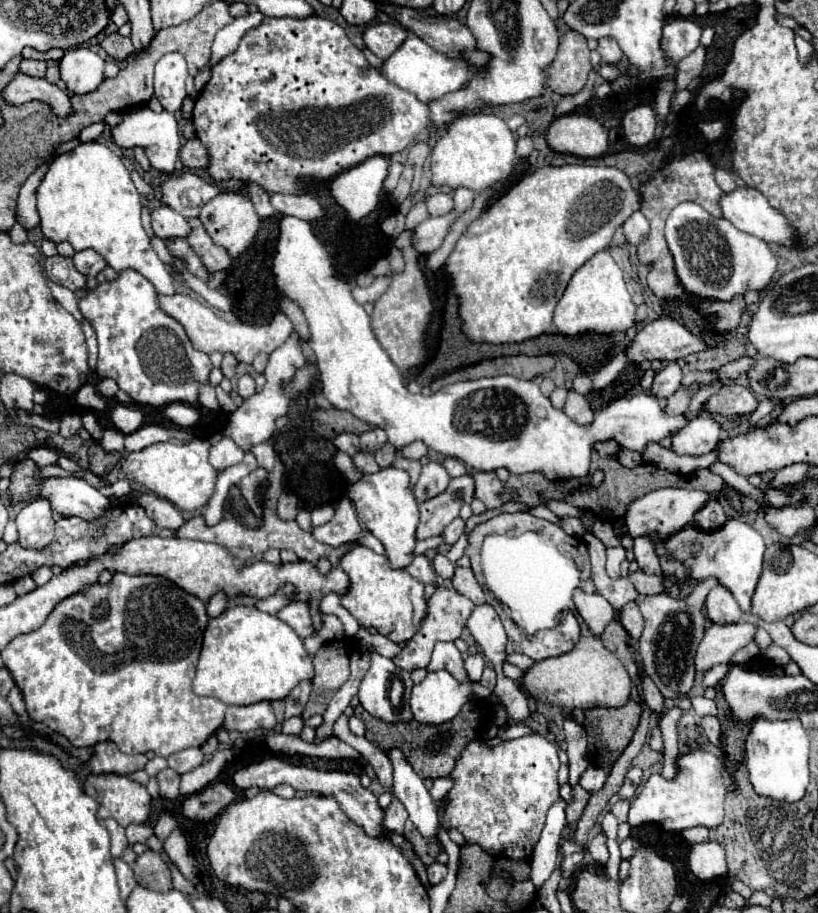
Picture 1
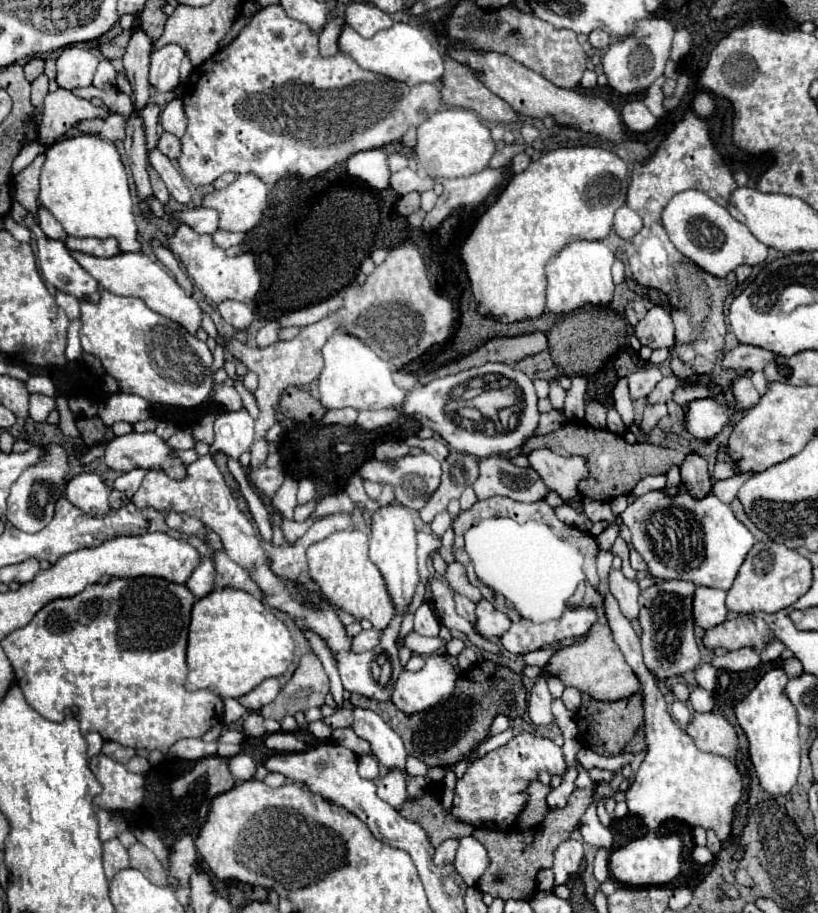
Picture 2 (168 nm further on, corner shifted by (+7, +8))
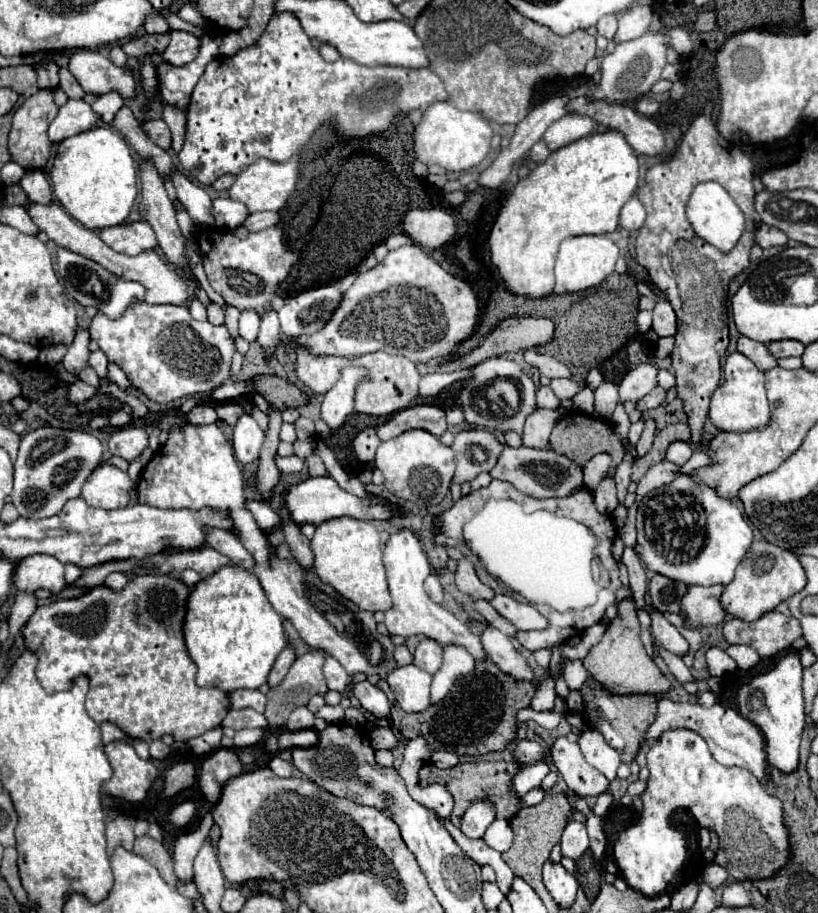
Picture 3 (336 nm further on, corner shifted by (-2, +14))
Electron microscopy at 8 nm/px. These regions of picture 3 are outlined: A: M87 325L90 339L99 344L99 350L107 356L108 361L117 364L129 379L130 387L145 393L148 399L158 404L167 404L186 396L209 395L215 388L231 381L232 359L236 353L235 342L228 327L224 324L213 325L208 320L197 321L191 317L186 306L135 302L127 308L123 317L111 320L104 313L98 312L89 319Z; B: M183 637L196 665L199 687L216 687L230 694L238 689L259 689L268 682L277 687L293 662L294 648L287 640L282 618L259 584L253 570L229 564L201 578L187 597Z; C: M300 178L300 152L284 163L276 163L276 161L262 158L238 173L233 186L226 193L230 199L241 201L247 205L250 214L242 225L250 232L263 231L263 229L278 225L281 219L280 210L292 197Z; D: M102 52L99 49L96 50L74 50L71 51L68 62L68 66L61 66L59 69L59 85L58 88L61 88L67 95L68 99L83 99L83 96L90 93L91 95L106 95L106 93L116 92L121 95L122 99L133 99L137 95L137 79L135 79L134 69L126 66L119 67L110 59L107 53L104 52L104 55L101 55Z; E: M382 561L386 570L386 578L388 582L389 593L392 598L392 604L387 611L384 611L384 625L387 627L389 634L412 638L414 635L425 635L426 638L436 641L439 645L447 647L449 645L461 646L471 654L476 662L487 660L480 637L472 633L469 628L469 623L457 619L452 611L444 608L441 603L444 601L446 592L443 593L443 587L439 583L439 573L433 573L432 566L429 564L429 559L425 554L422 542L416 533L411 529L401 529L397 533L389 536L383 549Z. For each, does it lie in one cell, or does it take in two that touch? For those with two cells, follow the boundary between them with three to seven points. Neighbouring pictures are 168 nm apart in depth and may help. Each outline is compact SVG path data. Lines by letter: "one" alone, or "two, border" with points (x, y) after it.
A: one
B: two, border (287, 641), (268, 672), (268, 681)
C: two, border (279, 212), (276, 210), (261, 210), (250, 213)
D: two, border (67, 67), (77, 81), (85, 94)
E: two, border (432, 573), (423, 581), (423, 588), (428, 596), (440, 604)

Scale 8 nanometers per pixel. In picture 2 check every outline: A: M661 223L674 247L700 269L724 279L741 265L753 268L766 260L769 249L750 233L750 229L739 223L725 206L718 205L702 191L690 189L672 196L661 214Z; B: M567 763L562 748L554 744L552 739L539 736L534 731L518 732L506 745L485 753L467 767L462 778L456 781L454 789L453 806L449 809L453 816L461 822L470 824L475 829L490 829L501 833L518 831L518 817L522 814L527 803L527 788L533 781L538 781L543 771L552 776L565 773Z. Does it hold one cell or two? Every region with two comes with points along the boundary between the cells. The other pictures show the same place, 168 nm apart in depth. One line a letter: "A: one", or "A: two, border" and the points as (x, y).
A: one
B: one

